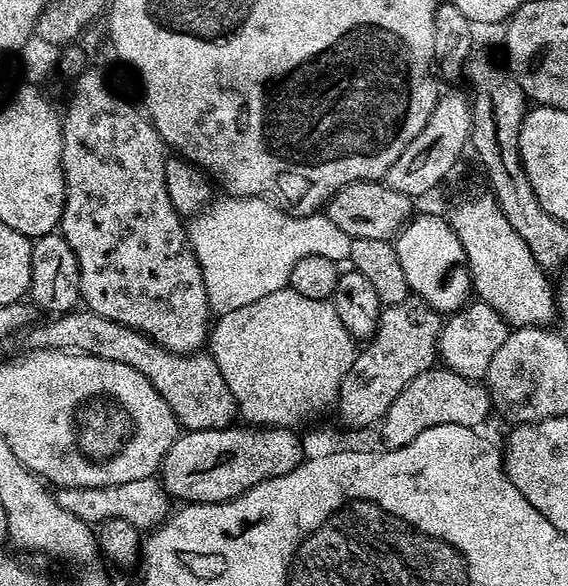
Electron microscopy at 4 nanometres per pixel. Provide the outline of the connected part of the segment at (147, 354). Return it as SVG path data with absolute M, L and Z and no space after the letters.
M70 311L43 321L30 325L24 334L26 350L64 349L90 353L115 363L127 363L139 371L139 375L143 375L143 379L147 379L147 383L151 383L159 395L163 395L182 430L227 429L236 422L233 420L238 420L235 395L231 395L231 387L227 387L223 371L219 371L215 359L208 352L172 353L147 335L88 311Z

